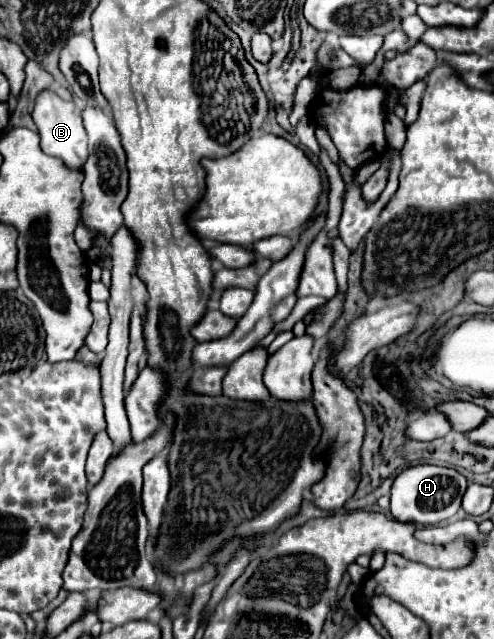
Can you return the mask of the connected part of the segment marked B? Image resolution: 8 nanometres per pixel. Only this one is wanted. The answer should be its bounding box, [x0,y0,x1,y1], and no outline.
[33,91,87,171]

